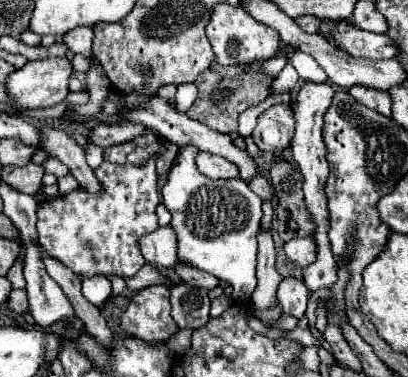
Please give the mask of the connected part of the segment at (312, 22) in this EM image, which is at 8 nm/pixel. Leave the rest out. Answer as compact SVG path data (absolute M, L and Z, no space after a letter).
M300 16L296 18L296 24L304 28L306 32L316 32L316 28L320 28L320 18L318 16Z

